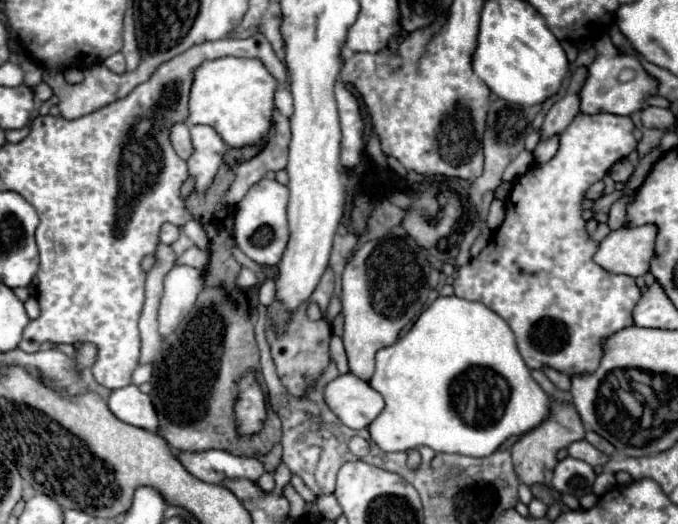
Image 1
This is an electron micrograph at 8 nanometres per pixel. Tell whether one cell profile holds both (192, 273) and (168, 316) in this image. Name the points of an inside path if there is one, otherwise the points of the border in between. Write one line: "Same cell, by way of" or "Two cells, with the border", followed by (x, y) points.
Same cell, by way of (177, 295)

